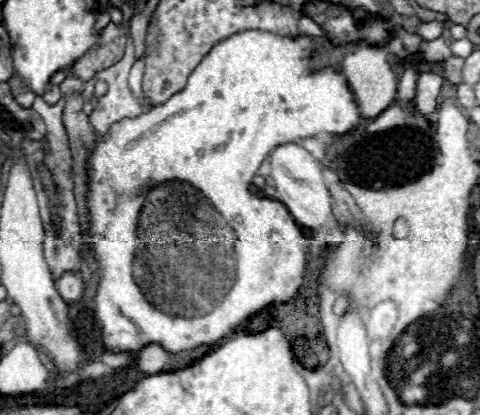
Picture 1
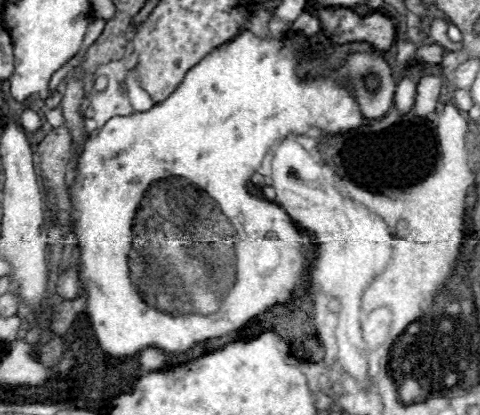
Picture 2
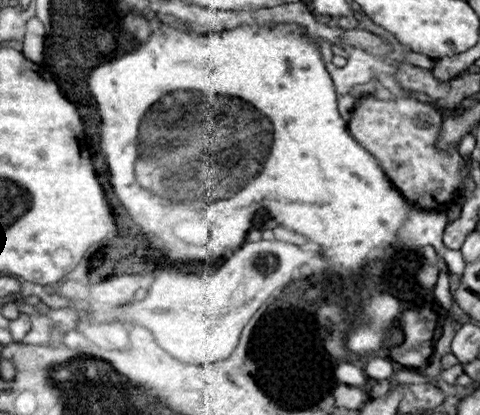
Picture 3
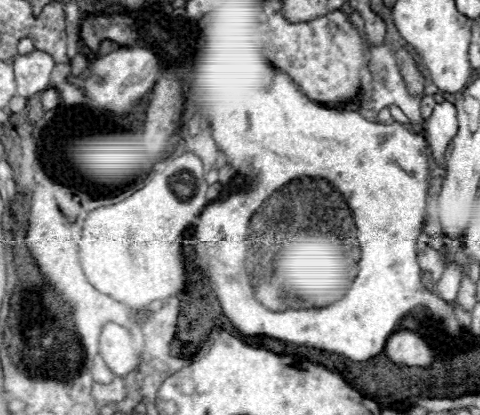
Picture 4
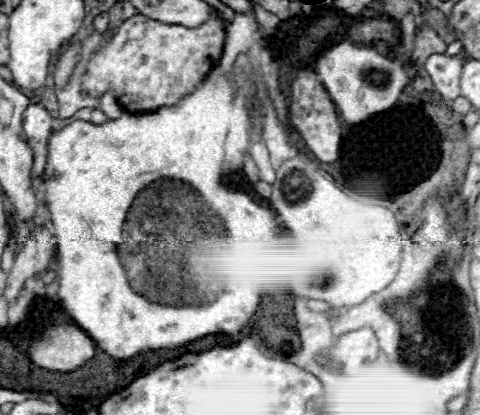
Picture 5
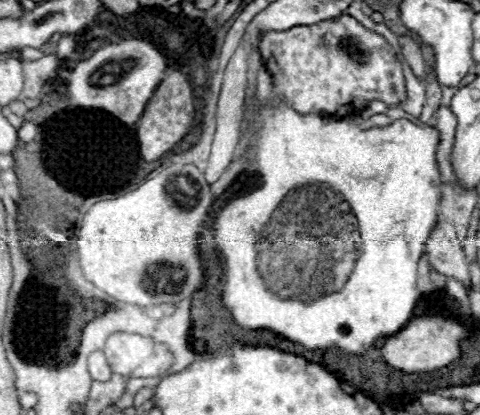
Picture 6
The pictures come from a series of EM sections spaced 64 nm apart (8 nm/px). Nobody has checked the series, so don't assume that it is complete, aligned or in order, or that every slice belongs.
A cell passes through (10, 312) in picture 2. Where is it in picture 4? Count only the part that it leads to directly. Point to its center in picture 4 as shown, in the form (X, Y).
(466, 298)

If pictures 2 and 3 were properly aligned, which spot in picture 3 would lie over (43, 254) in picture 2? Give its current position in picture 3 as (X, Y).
(197, 10)

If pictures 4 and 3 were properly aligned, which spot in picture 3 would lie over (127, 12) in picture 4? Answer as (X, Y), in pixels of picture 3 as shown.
(433, 323)

